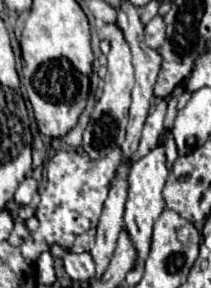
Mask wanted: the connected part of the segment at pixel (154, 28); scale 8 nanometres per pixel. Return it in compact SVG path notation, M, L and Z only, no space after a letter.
M155 16L147 26L145 26L145 42L149 48L157 50L165 40L165 22L163 16Z

